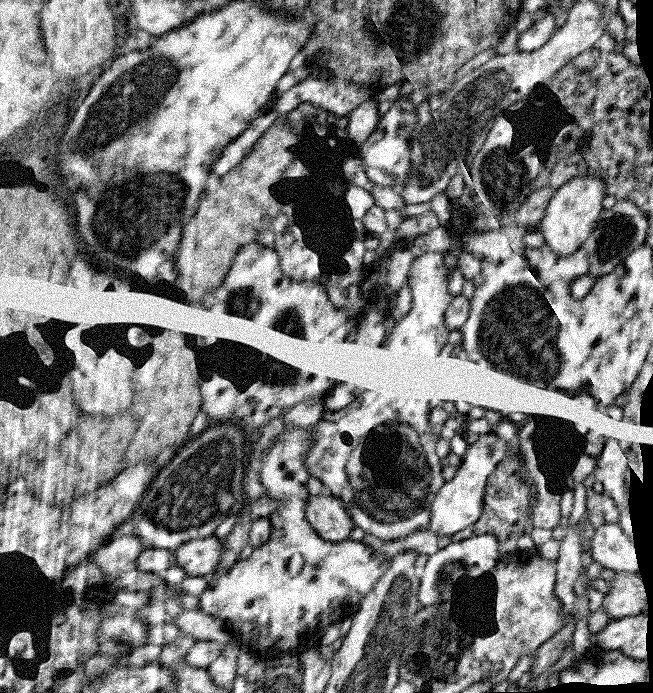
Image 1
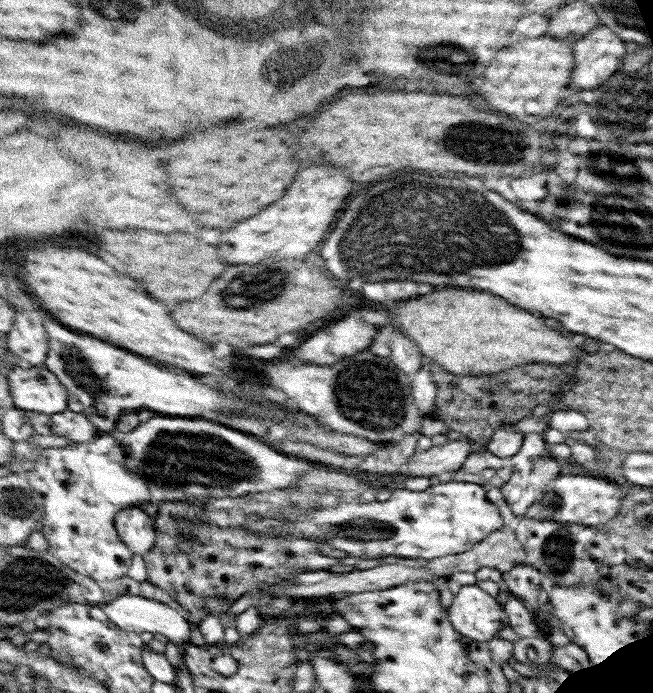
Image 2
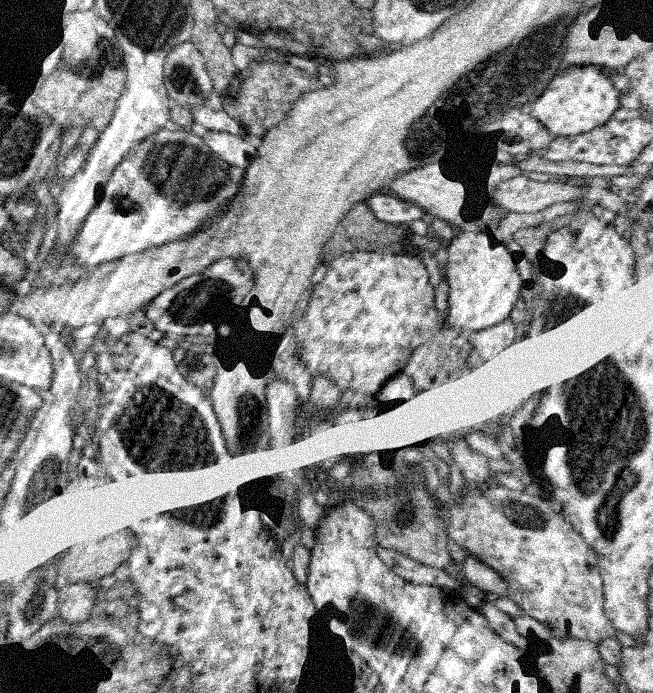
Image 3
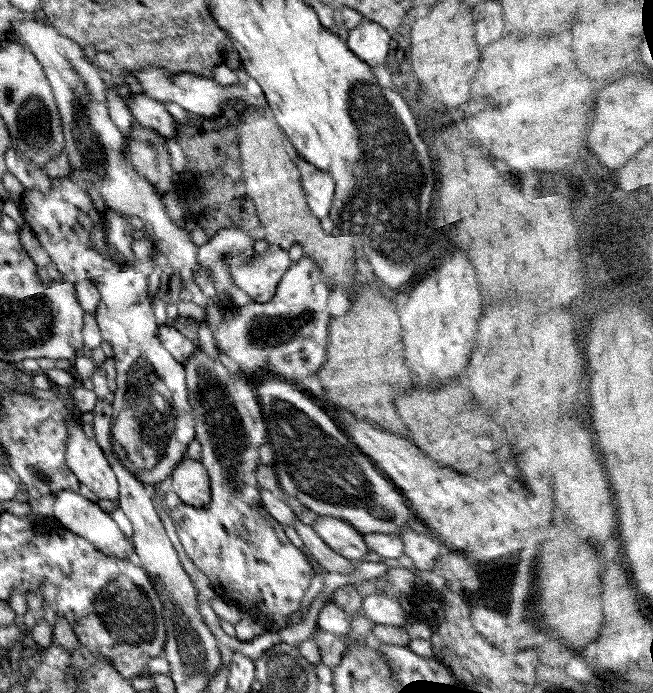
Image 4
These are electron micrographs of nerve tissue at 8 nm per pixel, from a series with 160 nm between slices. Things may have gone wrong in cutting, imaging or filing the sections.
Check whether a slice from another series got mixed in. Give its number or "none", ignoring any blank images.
3

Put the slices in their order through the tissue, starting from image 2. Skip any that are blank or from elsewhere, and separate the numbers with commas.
2, 4, 1

